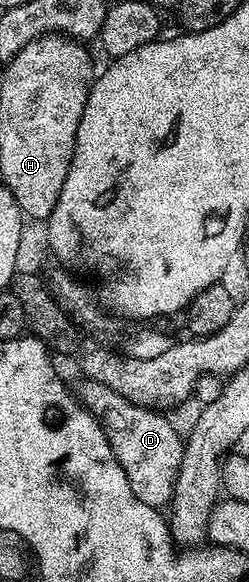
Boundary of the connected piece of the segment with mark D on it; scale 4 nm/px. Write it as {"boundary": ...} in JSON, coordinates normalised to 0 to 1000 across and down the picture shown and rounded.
{"boundary":[[[321,649],[297,660],[297,679],[321,696],[418,735],[426,753],[458,773],[458,787],[506,808],[506,821],[522,828],[522,842],[538,842],[538,856],[586,863],[586,869],[643,876],[691,864],[691,844],[731,801],[743,758],[707,744],[707,735],[671,722],[671,713],[639,706],[574,701],[490,677],[458,677],[442,663],[410,663],[410,656],[378,656]]]}

